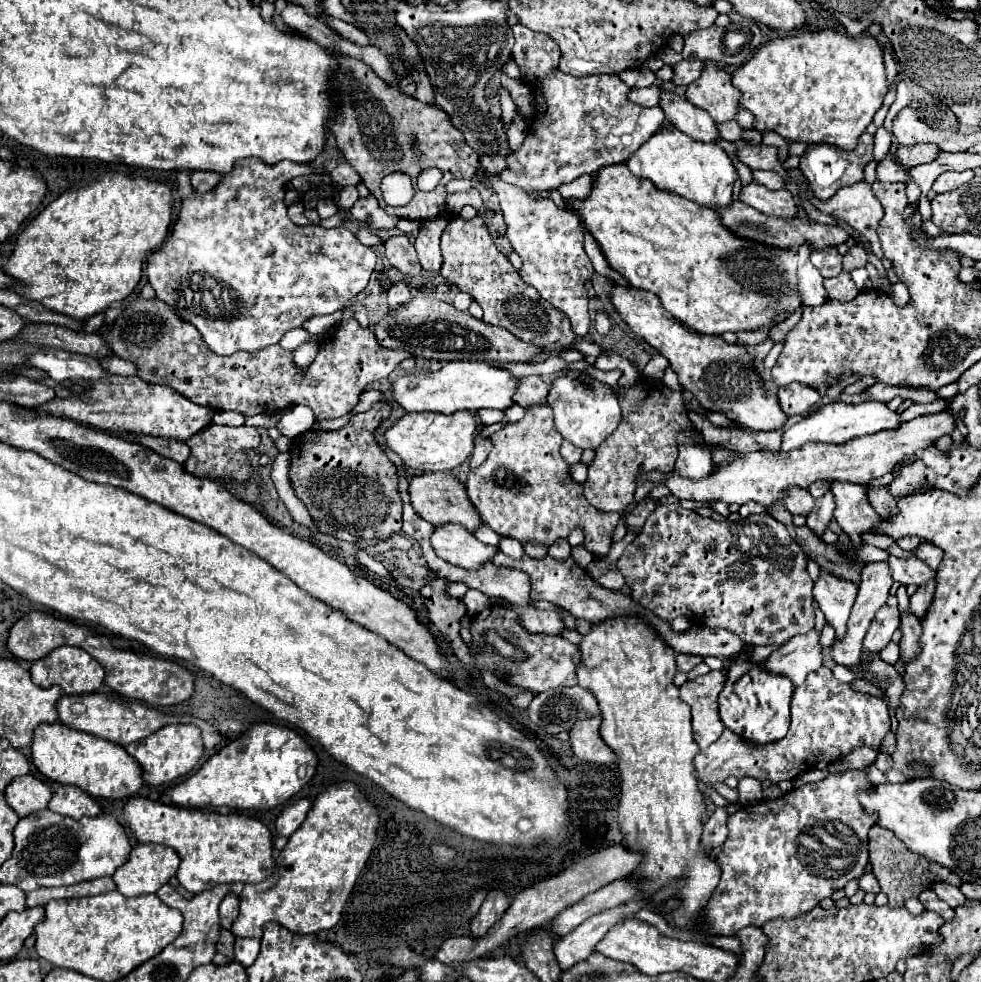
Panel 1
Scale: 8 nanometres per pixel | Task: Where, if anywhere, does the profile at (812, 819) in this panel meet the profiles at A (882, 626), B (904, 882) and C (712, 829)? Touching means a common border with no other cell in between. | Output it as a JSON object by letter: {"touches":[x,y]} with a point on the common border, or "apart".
{"A":"apart","B":{"touches":[867,843]},"C":{"touches":[727,828]}}

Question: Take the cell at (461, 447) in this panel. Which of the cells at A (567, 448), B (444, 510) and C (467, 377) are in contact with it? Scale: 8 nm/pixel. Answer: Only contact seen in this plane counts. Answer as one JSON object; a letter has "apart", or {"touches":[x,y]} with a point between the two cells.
{"A":"apart","B":{"touches":[434,471]},"C":{"touches":[440,412]}}

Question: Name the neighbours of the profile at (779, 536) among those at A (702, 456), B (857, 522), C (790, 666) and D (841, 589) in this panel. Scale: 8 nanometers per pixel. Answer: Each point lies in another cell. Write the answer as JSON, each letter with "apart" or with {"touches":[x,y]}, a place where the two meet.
{"A":"apart","B":"apart","C":{"touches":[797,635]},"D":{"touches":[812,594]}}

